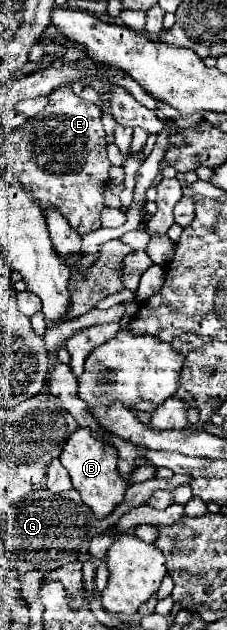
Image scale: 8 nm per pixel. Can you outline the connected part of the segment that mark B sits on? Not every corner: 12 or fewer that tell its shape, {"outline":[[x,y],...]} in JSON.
{"outline":[[89,428],[69,436],[59,460],[95,516],[123,502],[117,450]]}

